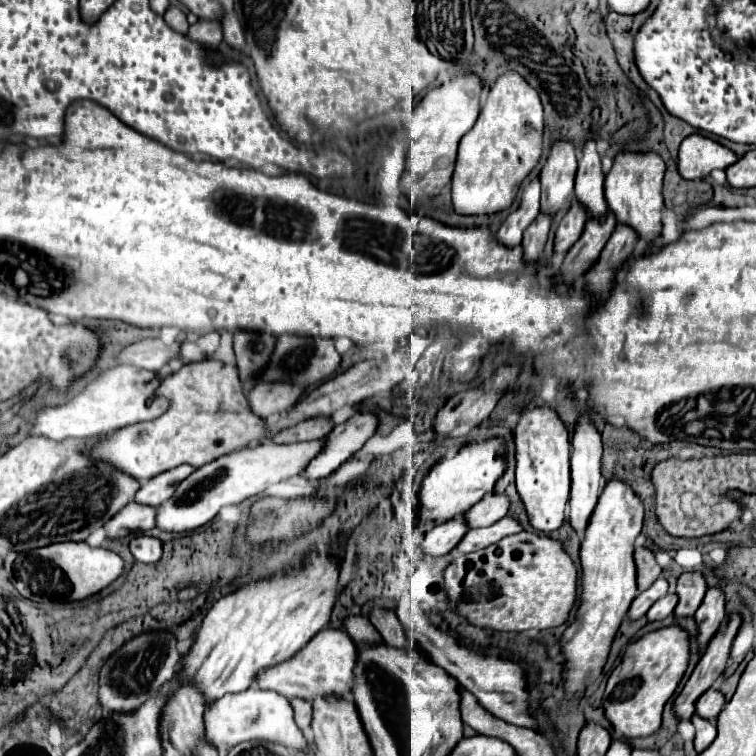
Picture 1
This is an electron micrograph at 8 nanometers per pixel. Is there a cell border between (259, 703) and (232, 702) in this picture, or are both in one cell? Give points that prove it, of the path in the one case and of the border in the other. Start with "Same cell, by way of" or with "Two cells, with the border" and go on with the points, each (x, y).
Same cell, by way of (245, 702)

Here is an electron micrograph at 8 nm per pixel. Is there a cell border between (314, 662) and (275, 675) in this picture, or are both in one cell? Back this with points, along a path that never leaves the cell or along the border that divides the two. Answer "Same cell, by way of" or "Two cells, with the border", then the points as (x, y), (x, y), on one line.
Same cell, by way of (299, 678)

